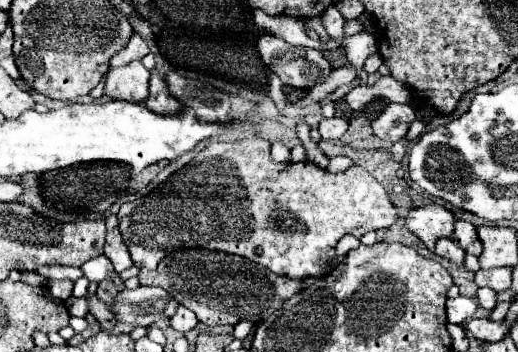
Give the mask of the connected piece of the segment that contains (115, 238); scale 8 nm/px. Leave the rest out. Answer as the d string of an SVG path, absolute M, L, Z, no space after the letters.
M110 215L106 219L106 245L104 245L104 255L112 261L116 273L122 273L124 269L130 269L134 265L130 261L130 253L128 253L124 241L122 241L116 215Z

